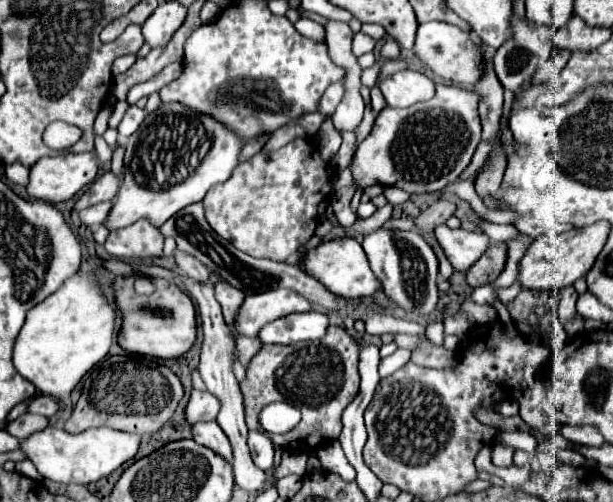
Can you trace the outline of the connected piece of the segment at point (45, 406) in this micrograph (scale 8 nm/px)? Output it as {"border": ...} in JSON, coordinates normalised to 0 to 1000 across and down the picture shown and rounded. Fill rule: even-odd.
{"border":[[[64,785],[64,789],[47,805],[47,813],[44,813],[47,825],[67,825],[67,829],[73,829],[73,833],[90,829],[93,817],[96,817],[93,801],[90,801],[86,793],[80,793],[80,789],[70,789],[70,785]]]}

